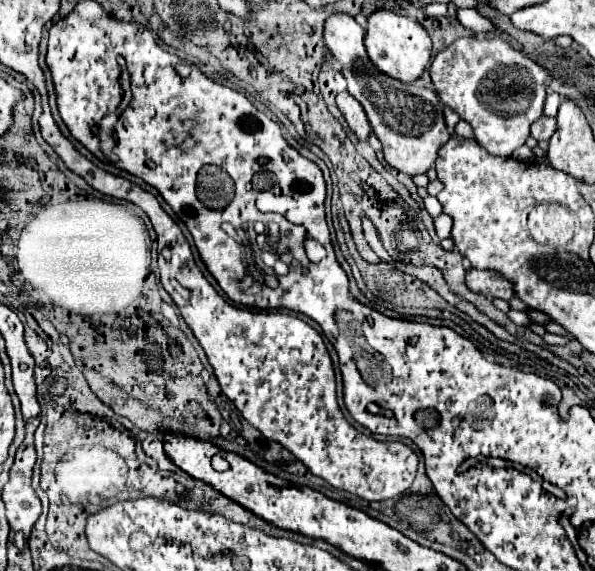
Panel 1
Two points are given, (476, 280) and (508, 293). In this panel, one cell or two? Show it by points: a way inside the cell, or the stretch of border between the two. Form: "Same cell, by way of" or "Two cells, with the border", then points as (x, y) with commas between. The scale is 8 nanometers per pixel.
Same cell, by way of (493, 288)

